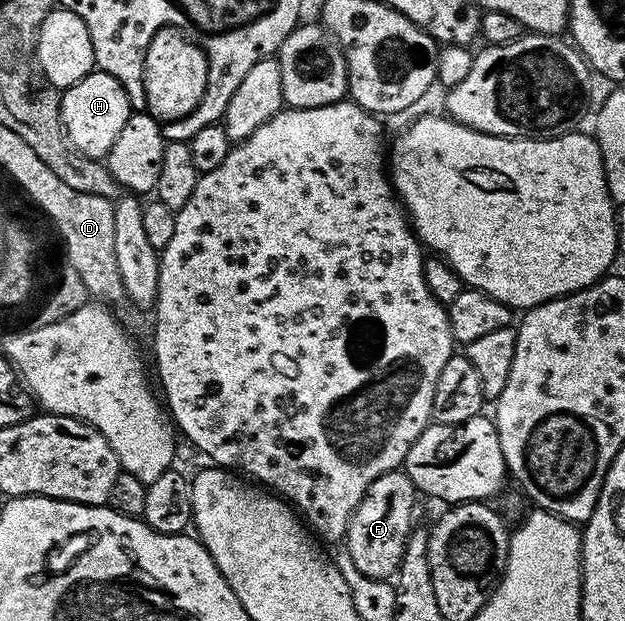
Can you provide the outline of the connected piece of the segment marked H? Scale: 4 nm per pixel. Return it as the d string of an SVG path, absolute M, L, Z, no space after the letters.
M92 70L85 78L81 78L81 82L66 89L59 105L63 128L67 131L72 148L94 160L103 160L106 157L117 134L121 134L121 126L125 126L133 111L121 82L117 82L117 78L113 78L108 72L98 70Z

